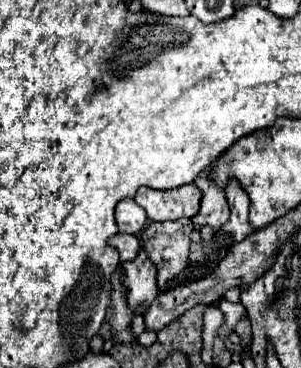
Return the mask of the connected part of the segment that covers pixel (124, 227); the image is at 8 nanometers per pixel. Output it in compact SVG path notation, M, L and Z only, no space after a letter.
M123 199L115 207L115 221L117 221L117 227L121 233L137 235L139 231L145 229L147 215L133 199Z

